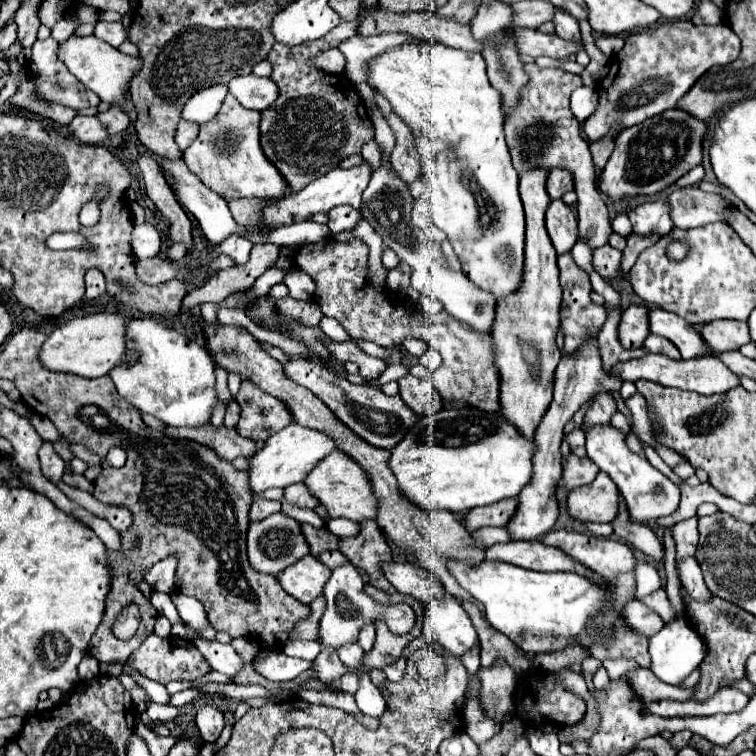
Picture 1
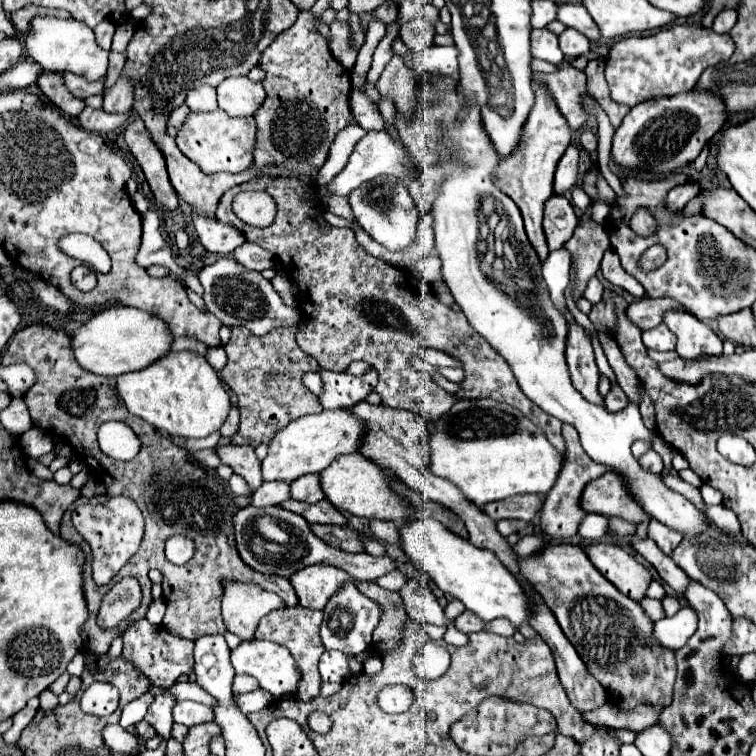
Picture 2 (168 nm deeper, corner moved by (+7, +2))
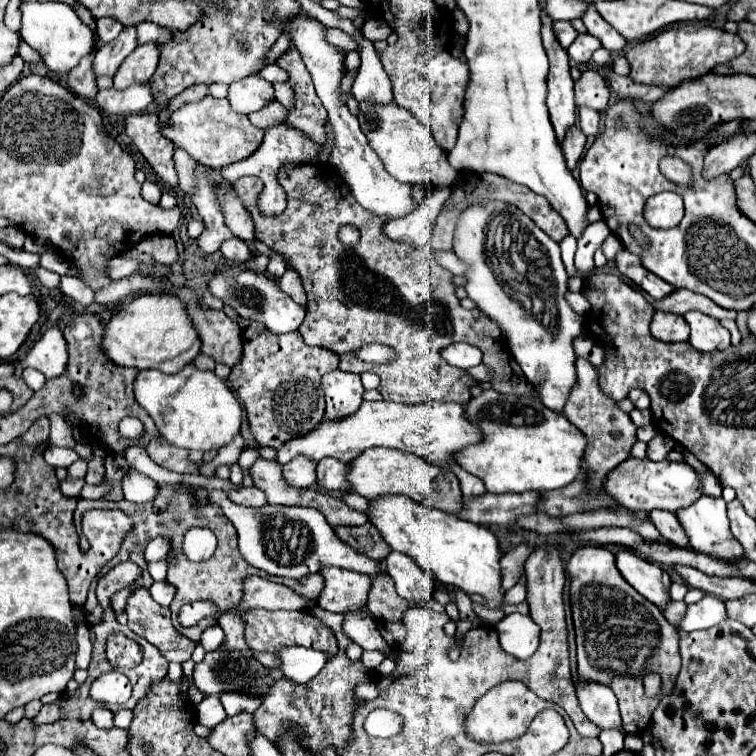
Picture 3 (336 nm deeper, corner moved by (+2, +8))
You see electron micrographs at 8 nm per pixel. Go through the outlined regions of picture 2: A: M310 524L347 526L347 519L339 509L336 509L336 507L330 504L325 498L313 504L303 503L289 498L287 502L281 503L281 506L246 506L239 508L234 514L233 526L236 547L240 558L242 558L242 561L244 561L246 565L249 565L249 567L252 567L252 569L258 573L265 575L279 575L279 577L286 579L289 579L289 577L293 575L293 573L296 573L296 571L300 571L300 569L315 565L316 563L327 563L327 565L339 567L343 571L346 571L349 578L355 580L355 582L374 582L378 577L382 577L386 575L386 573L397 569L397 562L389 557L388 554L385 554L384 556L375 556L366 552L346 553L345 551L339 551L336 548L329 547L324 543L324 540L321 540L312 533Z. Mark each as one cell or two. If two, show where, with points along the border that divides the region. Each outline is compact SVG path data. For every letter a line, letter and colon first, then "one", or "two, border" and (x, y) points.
A: two, border (281, 506), (296, 512), (309, 524)

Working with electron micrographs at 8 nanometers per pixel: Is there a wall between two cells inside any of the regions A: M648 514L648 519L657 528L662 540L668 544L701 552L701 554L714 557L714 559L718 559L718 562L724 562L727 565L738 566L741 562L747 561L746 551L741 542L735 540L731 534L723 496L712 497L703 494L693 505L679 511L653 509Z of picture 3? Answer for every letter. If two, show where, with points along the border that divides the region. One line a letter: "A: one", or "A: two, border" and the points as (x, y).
A: two, border (676, 512), (676, 517), (684, 528), (693, 549)

